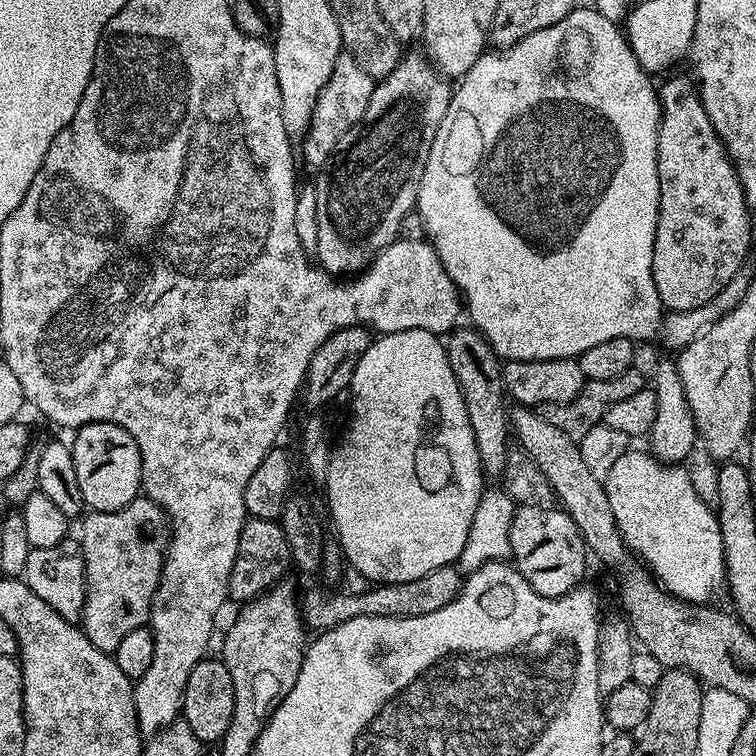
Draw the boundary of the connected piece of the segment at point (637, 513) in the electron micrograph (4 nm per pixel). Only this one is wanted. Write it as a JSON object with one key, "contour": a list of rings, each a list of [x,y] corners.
{"contour":[[[624,452],[622,458],[614,462],[608,477],[603,480],[604,489],[610,498],[610,510],[614,510],[614,522],[624,543],[628,545],[629,553],[641,556],[639,559],[647,565],[651,575],[667,595],[674,596],[677,600],[687,600],[690,604],[703,605],[711,601],[708,599],[711,598],[712,591],[719,584],[721,587],[725,583],[720,521],[716,518],[713,505],[708,505],[696,493],[684,466],[661,464],[655,456],[644,452]]]}

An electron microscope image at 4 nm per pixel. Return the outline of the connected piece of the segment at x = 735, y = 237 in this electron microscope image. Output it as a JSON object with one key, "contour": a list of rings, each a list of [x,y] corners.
{"contour":[[[687,75],[672,76],[664,85],[659,85],[658,95],[660,98],[660,125],[658,126],[658,182],[660,183],[660,197],[658,198],[658,226],[654,234],[654,262],[652,263],[652,277],[654,286],[658,290],[660,303],[664,305],[668,312],[686,312],[700,308],[710,302],[712,298],[724,289],[726,282],[734,278],[745,267],[744,259],[748,256],[748,251],[752,248],[752,220],[750,209],[744,197],[744,186],[741,184],[736,166],[728,156],[724,143],[718,138],[706,110],[702,106],[700,90]]]}

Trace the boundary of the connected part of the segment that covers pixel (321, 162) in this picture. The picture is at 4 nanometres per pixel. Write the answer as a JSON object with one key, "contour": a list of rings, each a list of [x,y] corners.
{"contour":[[[341,55],[322,94],[319,95],[311,126],[302,142],[304,156],[310,165],[322,168],[328,163],[344,131],[353,128],[365,116],[366,106],[370,106],[370,94],[374,94],[376,86],[377,81],[370,74],[366,74],[366,70],[362,70],[354,57]]]}

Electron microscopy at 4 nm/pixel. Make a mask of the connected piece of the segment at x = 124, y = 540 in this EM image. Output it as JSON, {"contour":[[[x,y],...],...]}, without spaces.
{"contour":[[[143,494],[122,506],[122,510],[89,511],[83,520],[84,536],[79,537],[86,570],[82,627],[86,638],[90,638],[98,650],[115,654],[118,642],[122,642],[130,630],[138,630],[149,623],[152,599],[160,585],[168,550],[170,521],[164,509]]]}

